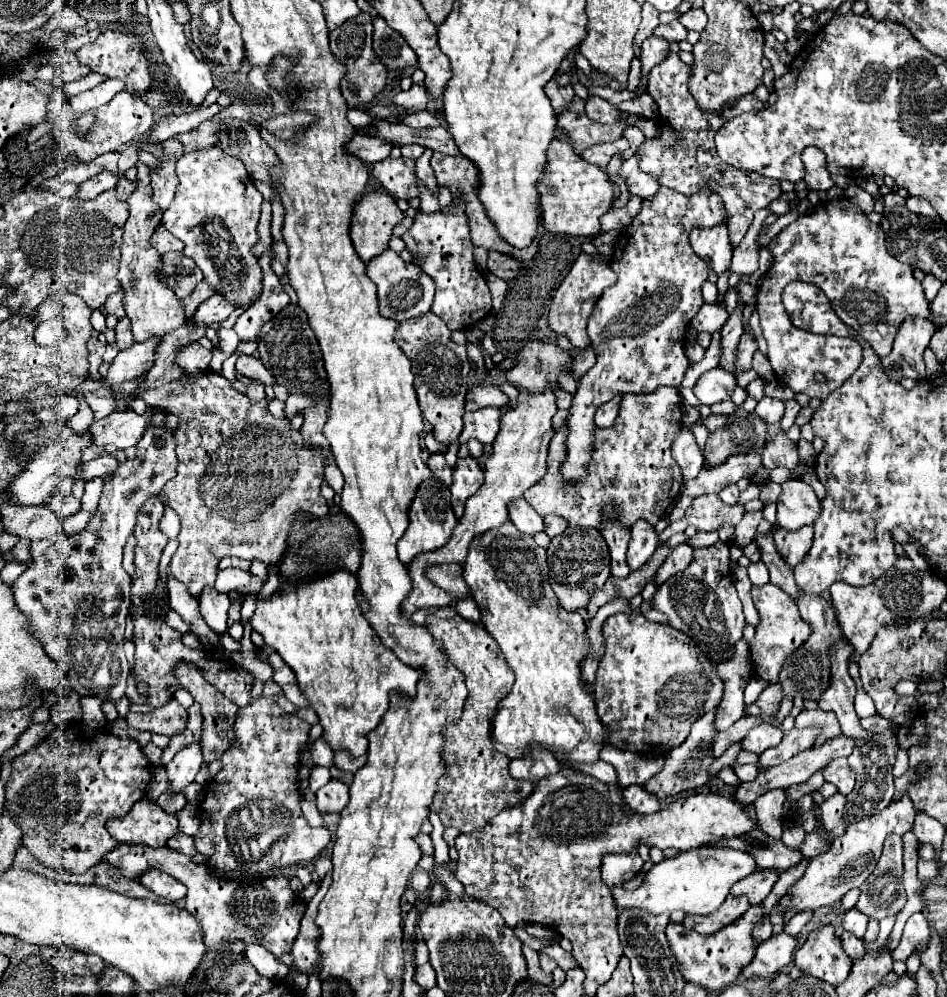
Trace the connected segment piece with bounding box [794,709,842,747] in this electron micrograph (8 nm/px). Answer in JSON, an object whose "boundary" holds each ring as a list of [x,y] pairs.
{"boundary":[[[800,711],[800,715],[794,719],[794,727],[798,729],[806,729],[806,727],[818,727],[820,735],[818,741],[814,743],[814,747],[818,747],[818,743],[824,743],[826,739],[832,739],[834,735],[840,735],[840,723],[836,719],[836,715],[832,711]]]}

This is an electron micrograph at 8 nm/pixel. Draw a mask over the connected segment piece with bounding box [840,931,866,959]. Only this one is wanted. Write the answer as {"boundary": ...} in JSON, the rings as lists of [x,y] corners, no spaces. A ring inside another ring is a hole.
{"boundary":[[[846,931],[842,933],[842,947],[844,947],[844,951],[852,957],[852,959],[858,959],[858,957],[862,957],[864,953],[862,951],[866,951],[864,949],[864,941],[862,939],[854,939],[854,935],[848,935]]]}

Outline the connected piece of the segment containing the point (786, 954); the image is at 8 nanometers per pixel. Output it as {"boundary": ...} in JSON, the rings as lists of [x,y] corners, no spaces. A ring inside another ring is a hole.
{"boundary":[[[788,933],[772,935],[770,939],[762,941],[756,949],[754,961],[742,969],[742,977],[746,979],[768,979],[780,973],[786,965],[790,965],[792,955],[796,949],[796,937]]]}

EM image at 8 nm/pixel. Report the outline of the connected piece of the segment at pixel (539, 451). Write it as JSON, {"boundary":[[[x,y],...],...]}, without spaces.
{"boundary":[[[520,391],[518,407],[502,417],[500,433],[492,445],[492,455],[486,459],[484,465],[484,483],[482,487],[466,501],[464,515],[458,519],[458,525],[454,527],[454,533],[446,547],[432,551],[430,555],[420,555],[414,563],[408,567],[408,575],[414,583],[414,591],[410,591],[406,603],[402,603],[402,615],[412,615],[416,609],[424,607],[444,607],[450,605],[450,597],[446,591],[438,591],[430,579],[426,579],[426,567],[430,563],[466,563],[466,553],[470,549],[470,543],[474,537],[486,533],[488,529],[500,527],[510,519],[508,505],[514,499],[520,499],[526,489],[530,489],[538,479],[546,473],[546,457],[548,457],[548,443],[554,435],[552,431],[552,417],[556,413],[556,401],[552,391],[544,391],[538,395],[528,395],[526,391]]]}

